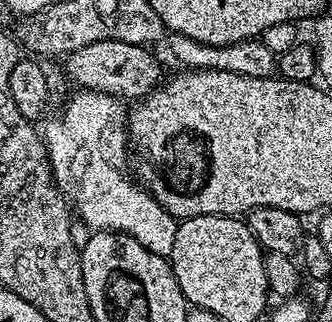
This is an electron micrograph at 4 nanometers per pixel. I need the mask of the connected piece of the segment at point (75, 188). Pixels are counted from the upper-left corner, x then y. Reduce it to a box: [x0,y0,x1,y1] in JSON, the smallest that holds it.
[44,90,179,257]

